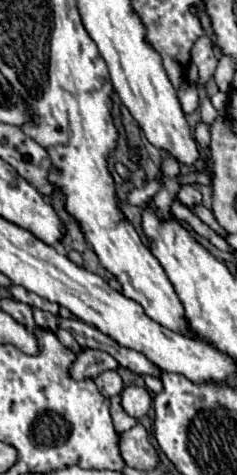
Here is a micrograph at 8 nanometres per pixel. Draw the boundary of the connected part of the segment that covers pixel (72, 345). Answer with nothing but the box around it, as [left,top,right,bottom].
[55,328,81,354]

